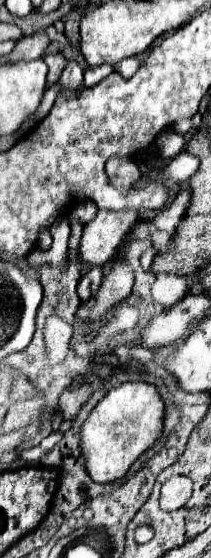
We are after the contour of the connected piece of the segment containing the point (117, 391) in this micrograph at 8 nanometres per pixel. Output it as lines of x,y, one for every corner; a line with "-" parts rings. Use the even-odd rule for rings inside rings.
126,382
110,388
80,428
80,450
88,476
102,484
122,478
130,464
158,438
162,414
164,402
152,384

